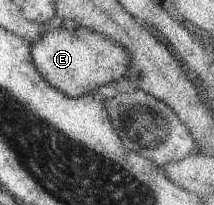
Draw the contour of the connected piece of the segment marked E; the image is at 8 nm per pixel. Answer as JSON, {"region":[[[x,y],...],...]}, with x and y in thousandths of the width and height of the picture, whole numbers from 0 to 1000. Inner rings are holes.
{"region":[[[388,132],[360,146],[229,137],[201,185],[145,224],[140,263],[182,371],[299,468],[341,478],[435,454],[439,429],[463,420],[547,400],[584,376],[584,341],[603,322],[603,273],[556,205]]]}

